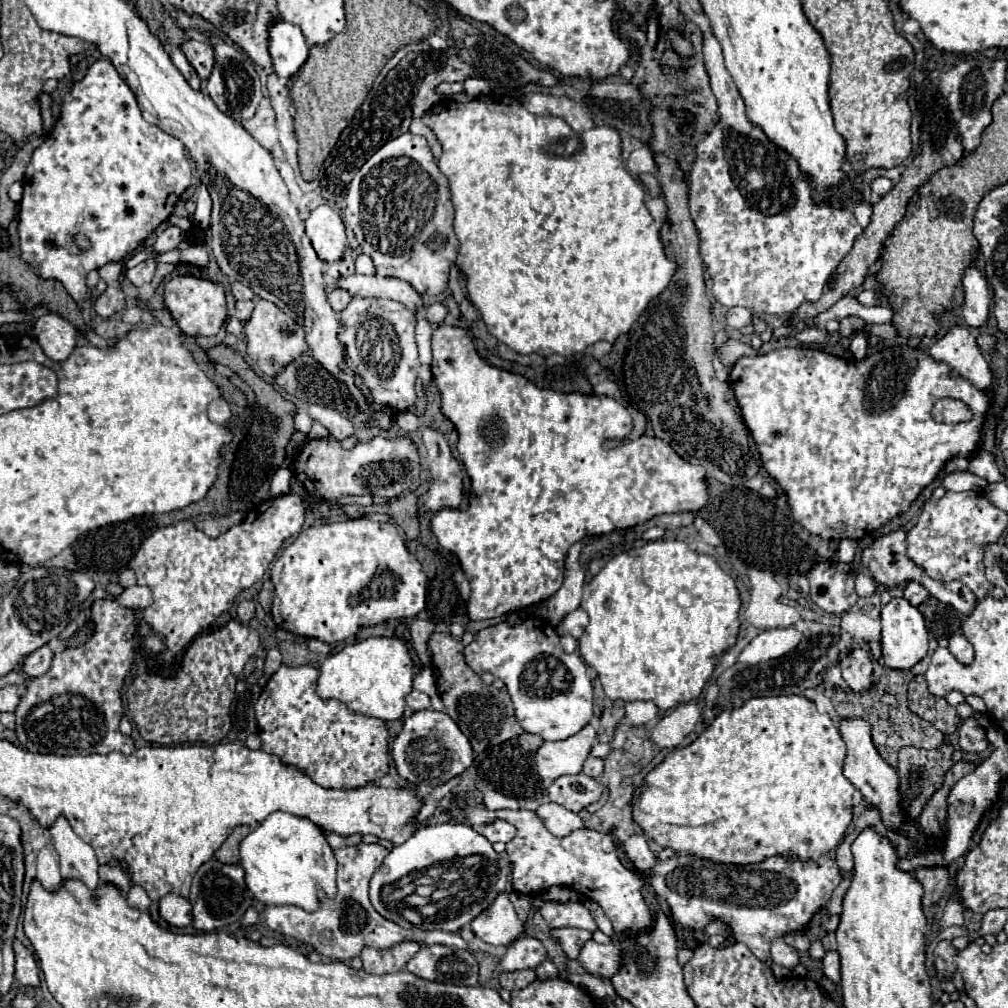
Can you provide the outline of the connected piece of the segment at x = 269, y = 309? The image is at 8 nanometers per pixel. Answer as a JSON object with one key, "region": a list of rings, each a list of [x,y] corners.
{"region":[[[255,299],[253,315],[245,323],[245,337],[247,337],[247,353],[249,353],[249,357],[269,377],[275,377],[275,373],[279,369],[283,369],[289,361],[297,359],[301,353],[307,351],[305,331],[301,329],[301,325],[291,321],[291,317],[287,317],[277,305],[269,303],[265,299]]]}

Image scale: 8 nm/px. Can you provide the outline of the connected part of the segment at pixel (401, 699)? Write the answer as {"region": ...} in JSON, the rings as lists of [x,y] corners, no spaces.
{"region":[[[369,637],[365,641],[347,645],[337,655],[327,657],[319,667],[319,681],[317,681],[317,695],[321,699],[337,699],[347,705],[349,711],[375,717],[383,721],[395,721],[403,717],[405,711],[405,695],[411,691],[413,683],[413,661],[409,655],[406,643],[397,637]]]}

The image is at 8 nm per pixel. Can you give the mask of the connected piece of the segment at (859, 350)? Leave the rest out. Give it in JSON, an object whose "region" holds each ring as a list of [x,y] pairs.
{"region":[[[863,332],[858,333],[851,341],[849,349],[856,360],[867,356],[868,341]]]}

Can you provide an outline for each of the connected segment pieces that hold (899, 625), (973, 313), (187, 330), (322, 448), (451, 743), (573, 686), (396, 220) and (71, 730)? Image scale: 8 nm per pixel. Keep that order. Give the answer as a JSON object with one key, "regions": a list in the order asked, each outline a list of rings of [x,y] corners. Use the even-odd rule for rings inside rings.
{"regions":[[[[891,599],[881,609],[881,625],[883,625],[881,651],[883,651],[885,667],[907,671],[907,669],[911,669],[915,663],[919,663],[927,655],[929,635],[927,635],[927,629],[925,629],[925,621],[923,621],[923,615],[919,613],[919,609],[909,605],[909,601],[905,601],[905,599]]],[[[969,265],[963,273],[963,317],[971,327],[981,327],[987,321],[989,313],[989,283],[985,279],[985,273],[977,269],[975,265]]],[[[173,277],[165,285],[165,305],[171,311],[173,319],[181,327],[185,335],[197,337],[197,335],[217,335],[221,325],[227,319],[227,307],[225,307],[225,291],[223,285],[195,279],[195,277]]],[[[333,437],[307,441],[305,447],[297,453],[293,465],[297,479],[305,485],[305,489],[323,501],[333,501],[339,495],[363,493],[393,499],[407,491],[421,473],[419,451],[411,437],[373,437],[367,443],[355,445],[351,451],[345,451]]],[[[433,709],[417,711],[403,721],[403,731],[391,745],[391,757],[397,773],[413,787],[419,785],[443,785],[449,779],[461,775],[473,763],[473,749],[469,739],[461,733],[457,723],[447,715]]],[[[531,617],[513,627],[509,627],[507,623],[499,623],[489,629],[479,631],[479,633],[475,633],[475,641],[465,647],[465,659],[467,659],[467,665],[475,673],[481,675],[483,671],[491,671],[495,677],[503,679],[503,683],[511,695],[519,725],[527,733],[541,735],[545,741],[563,741],[563,739],[579,733],[595,715],[593,713],[593,685],[585,675],[583,659],[577,653],[565,653],[561,649],[559,635],[545,619]]],[[[403,133],[385,143],[357,171],[345,201],[345,221],[355,233],[361,251],[373,259],[379,275],[407,281],[421,295],[445,291],[459,241],[453,233],[449,185],[423,137]]],[[[95,601],[93,603],[93,637],[73,649],[55,653],[49,673],[33,679],[15,709],[17,715],[17,739],[21,745],[33,753],[55,753],[55,755],[91,755],[91,753],[111,753],[121,751],[125,755],[133,753],[133,739],[119,733],[119,721],[123,717],[121,689],[127,677],[127,669],[133,661],[133,631],[135,631],[135,611],[121,607],[115,601]]]]}

